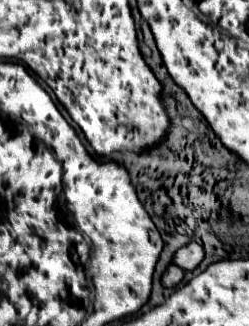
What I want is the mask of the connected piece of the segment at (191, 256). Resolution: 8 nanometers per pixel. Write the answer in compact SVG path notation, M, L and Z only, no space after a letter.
M189 243L175 253L175 263L185 271L193 271L205 259L205 249L199 243Z

